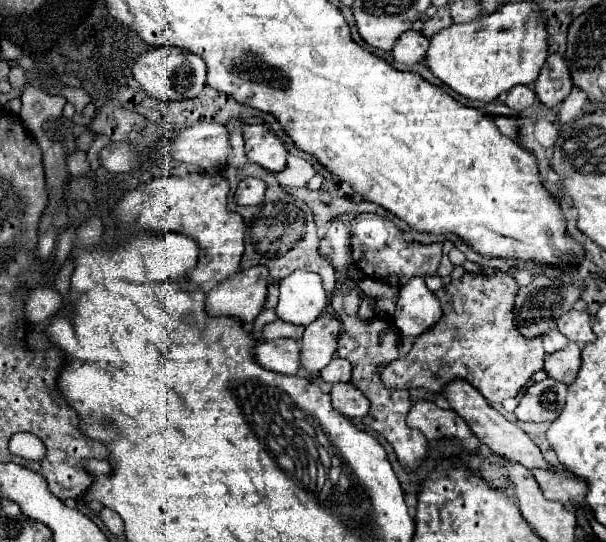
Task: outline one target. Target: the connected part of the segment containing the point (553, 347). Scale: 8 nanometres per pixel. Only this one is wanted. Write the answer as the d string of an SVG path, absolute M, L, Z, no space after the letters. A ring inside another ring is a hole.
M553 328L543 338L543 344L545 344L545 352L549 354L549 352L557 352L557 350L565 348L565 344L569 344L569 340L565 340L565 336L561 336L561 332L557 328Z

